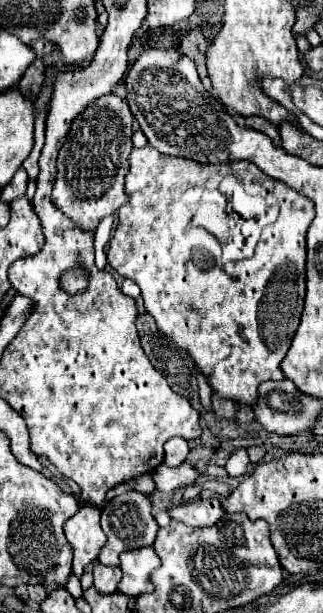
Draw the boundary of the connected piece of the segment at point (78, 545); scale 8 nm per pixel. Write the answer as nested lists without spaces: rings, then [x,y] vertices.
[[[90,503],[82,505],[78,513],[64,523],[64,531],[74,551],[72,575],[80,577],[84,567],[98,557],[98,551],[106,543],[106,535],[100,527],[100,511]]]

